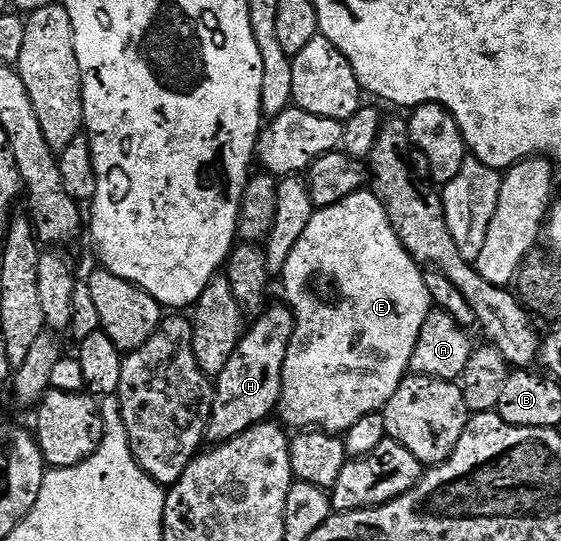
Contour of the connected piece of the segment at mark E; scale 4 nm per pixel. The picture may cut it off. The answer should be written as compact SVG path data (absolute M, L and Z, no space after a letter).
M363 188L336 204L315 209L312 220L308 220L308 228L304 228L304 236L296 240L296 248L292 248L292 256L288 256L284 264L280 281L282 281L282 290L286 293L285 305L290 307L294 315L294 331L284 360L282 391L276 411L281 425L286 428L298 426L294 428L321 428L327 432L344 432L352 428L352 424L356 424L360 416L368 416L381 411L388 404L388 400L392 400L392 392L396 392L403 378L407 377L412 352L418 343L422 325L432 312L432 303L430 290L425 287L423 267L415 262L413 256L404 248L404 244L400 244L378 197L371 194L369 189Z

